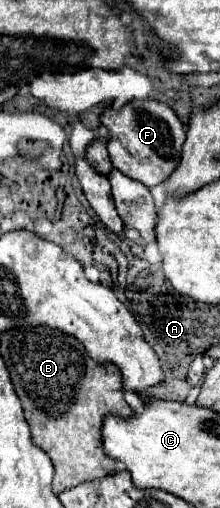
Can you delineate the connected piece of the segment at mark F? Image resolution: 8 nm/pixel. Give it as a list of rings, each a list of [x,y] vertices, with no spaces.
[[[147,98],[147,100],[131,100],[119,110],[115,110],[113,106],[107,106],[101,114],[101,124],[111,134],[111,138],[107,140],[107,150],[109,150],[111,164],[117,170],[121,170],[125,176],[143,182],[147,188],[157,186],[159,182],[163,182],[175,170],[177,162],[181,160],[181,144],[185,140],[185,130],[183,130],[183,124],[179,122],[177,114],[163,102]]]

